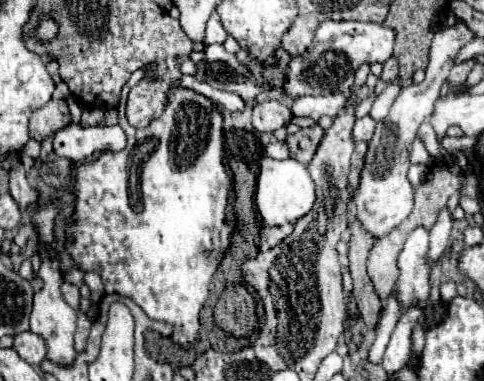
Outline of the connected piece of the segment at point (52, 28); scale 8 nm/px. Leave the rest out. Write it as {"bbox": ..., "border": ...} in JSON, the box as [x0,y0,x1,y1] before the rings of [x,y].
{"bbox":[36,19,58,41],"border":[[[42,19],[40,29],[36,31],[36,37],[40,41],[50,41],[56,37],[56,33],[58,33],[58,23],[54,19]]]}

